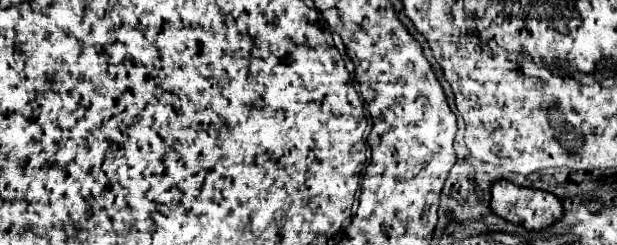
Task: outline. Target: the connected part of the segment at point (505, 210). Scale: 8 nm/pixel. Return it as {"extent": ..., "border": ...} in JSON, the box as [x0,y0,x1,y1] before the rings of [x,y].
{"extent":[490,179,564,229],"border":[[[508,179],[494,181],[490,191],[490,209],[498,217],[510,223],[520,223],[526,229],[544,229],[558,221],[564,213],[562,203],[556,195],[530,187],[520,187],[510,183]]]}

